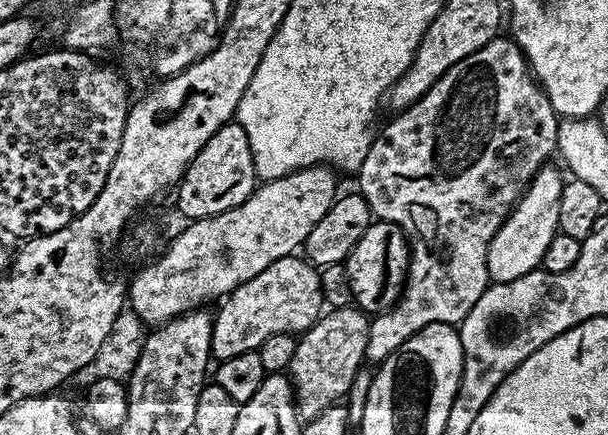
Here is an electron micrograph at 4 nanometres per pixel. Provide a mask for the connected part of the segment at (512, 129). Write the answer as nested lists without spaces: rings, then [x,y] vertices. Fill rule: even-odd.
[[[499,35],[489,41],[480,51],[472,51],[468,59],[460,59],[416,103],[412,103],[401,111],[393,114],[394,118],[379,131],[371,140],[368,147],[368,155],[364,155],[364,163],[356,170],[358,177],[357,192],[361,193],[363,199],[368,203],[371,214],[379,221],[391,221],[396,223],[405,231],[410,243],[410,267],[406,270],[406,283],[398,302],[387,312],[379,313],[370,322],[368,331],[368,347],[366,348],[366,361],[381,363],[385,361],[389,353],[395,353],[409,337],[414,337],[421,329],[429,325],[452,325],[457,326],[472,311],[476,299],[484,295],[487,285],[491,284],[490,272],[488,271],[488,247],[505,223],[508,214],[513,211],[522,194],[530,185],[530,180],[537,175],[539,169],[547,164],[555,156],[558,147],[558,113],[552,107],[548,95],[543,91],[542,86],[534,79],[530,72],[530,65],[526,62],[526,56],[522,48],[513,39],[506,35]]]

